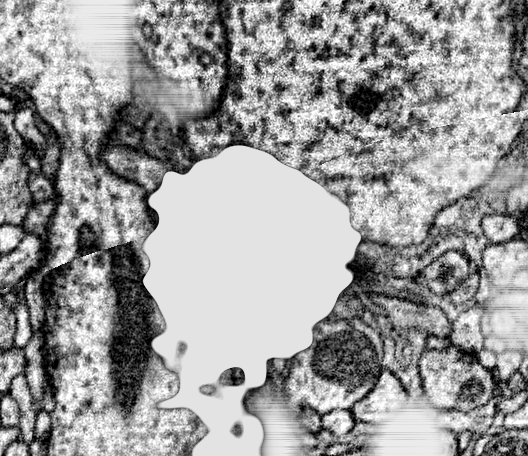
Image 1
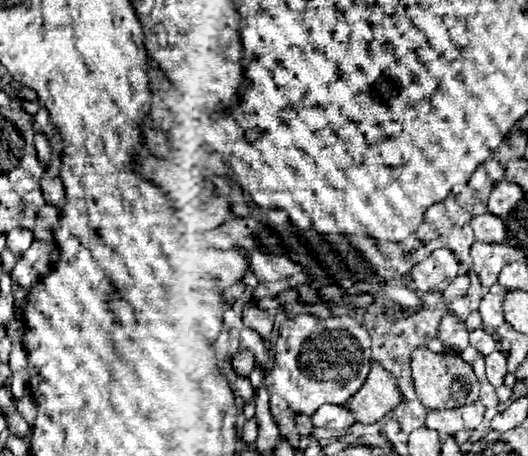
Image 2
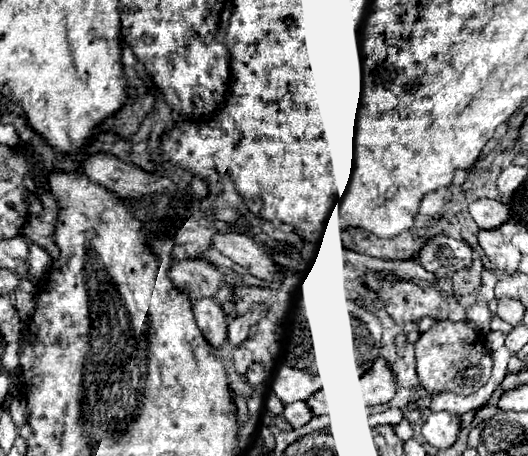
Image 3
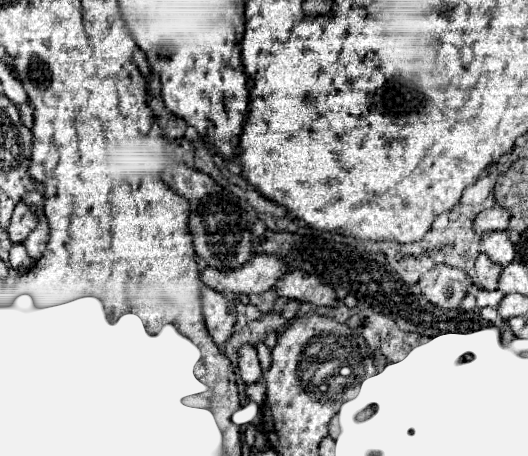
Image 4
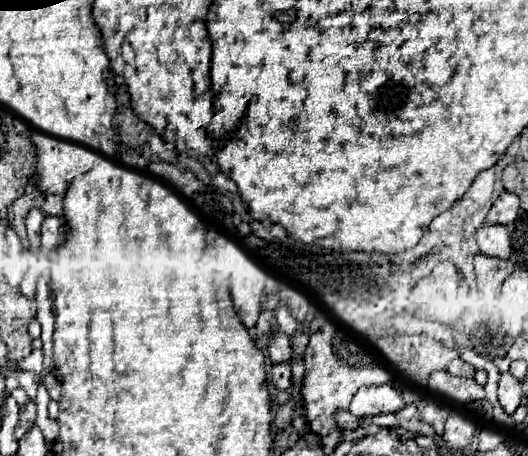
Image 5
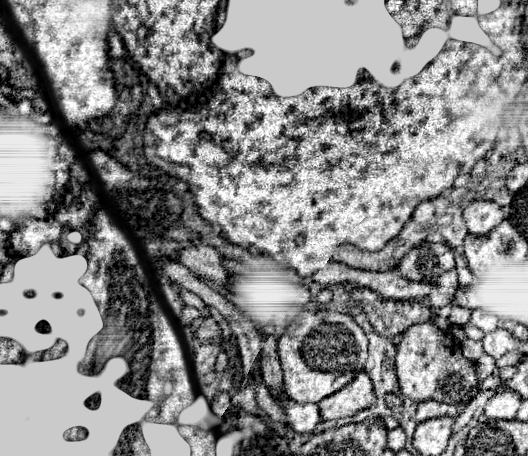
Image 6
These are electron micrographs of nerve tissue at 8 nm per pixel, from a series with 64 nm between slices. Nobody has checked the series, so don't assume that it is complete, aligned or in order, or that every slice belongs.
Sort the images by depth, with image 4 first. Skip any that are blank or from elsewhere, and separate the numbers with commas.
4, 5, 2, 1, 3, 6

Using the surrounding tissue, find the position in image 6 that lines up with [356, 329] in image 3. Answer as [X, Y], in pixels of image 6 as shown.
[345, 340]

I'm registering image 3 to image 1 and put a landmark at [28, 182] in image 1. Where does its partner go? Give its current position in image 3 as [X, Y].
[18, 196]

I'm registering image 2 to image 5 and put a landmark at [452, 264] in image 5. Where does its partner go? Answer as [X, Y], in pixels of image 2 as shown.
[451, 251]

